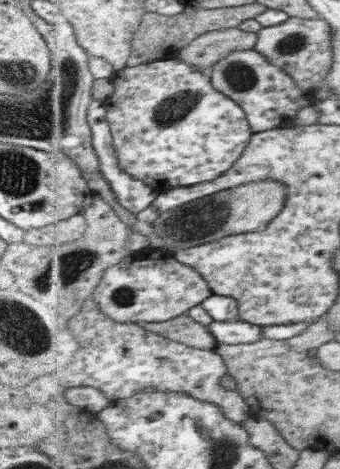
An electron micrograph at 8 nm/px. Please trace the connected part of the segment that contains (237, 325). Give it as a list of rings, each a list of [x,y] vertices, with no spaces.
[[[214,320],[212,324],[208,324],[208,329],[219,345],[252,343],[252,340],[260,340],[262,338],[260,328],[262,328],[260,325],[240,320],[224,320],[224,322]]]

